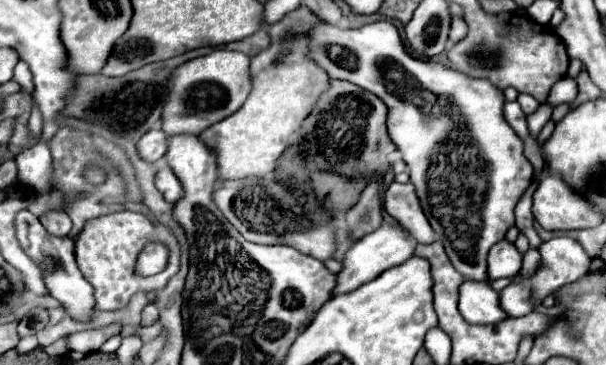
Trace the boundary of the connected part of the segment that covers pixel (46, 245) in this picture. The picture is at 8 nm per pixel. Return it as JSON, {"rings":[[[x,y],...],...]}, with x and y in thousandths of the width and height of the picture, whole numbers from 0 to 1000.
{"rings":[[[36,575],[26,592],[26,644],[30,644],[40,688],[66,726],[66,737],[73,748],[73,775],[76,775],[83,808],[99,825],[99,836],[112,852],[112,863],[119,863],[119,874],[135,879],[135,885],[152,879],[152,858],[155,858],[155,836],[158,836],[155,792],[139,764],[139,753],[132,753],[132,737],[122,710],[122,660],[116,649],[102,655],[102,649],[79,644],[76,627],[66,616],[66,605],[46,575]]]}

